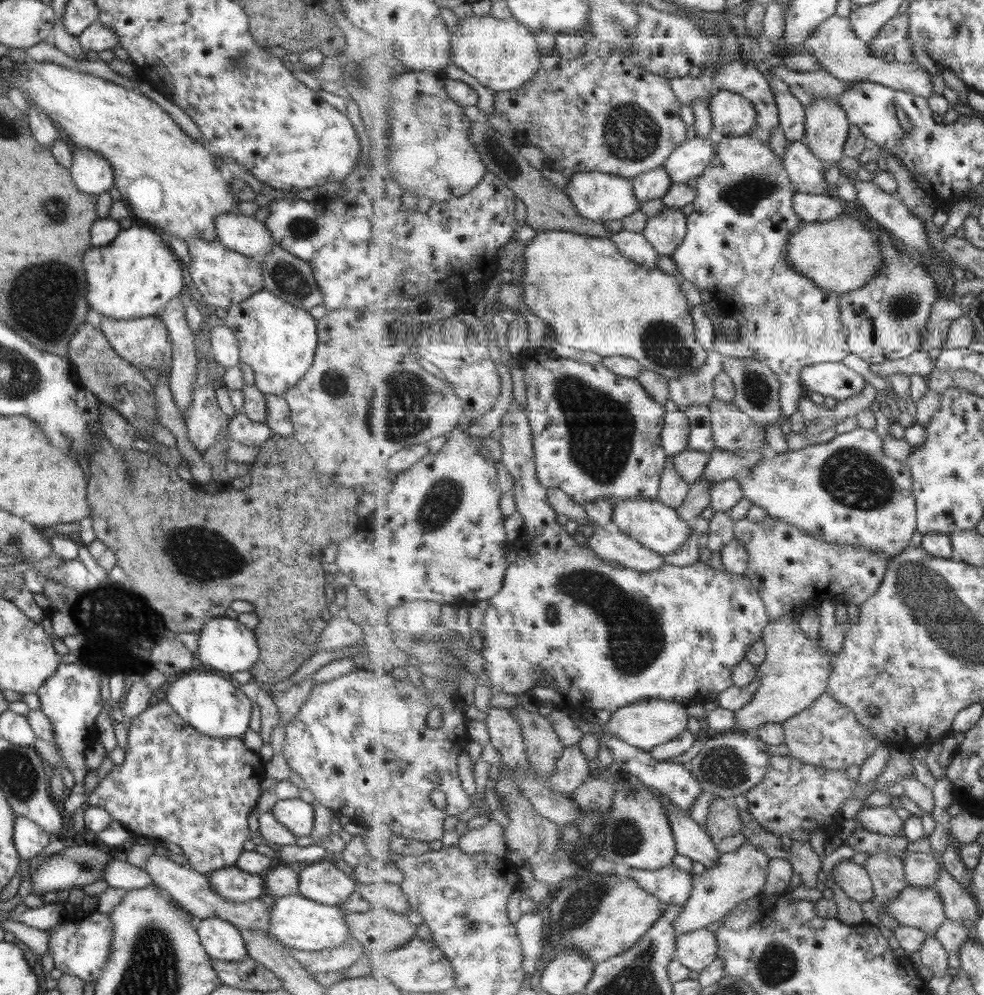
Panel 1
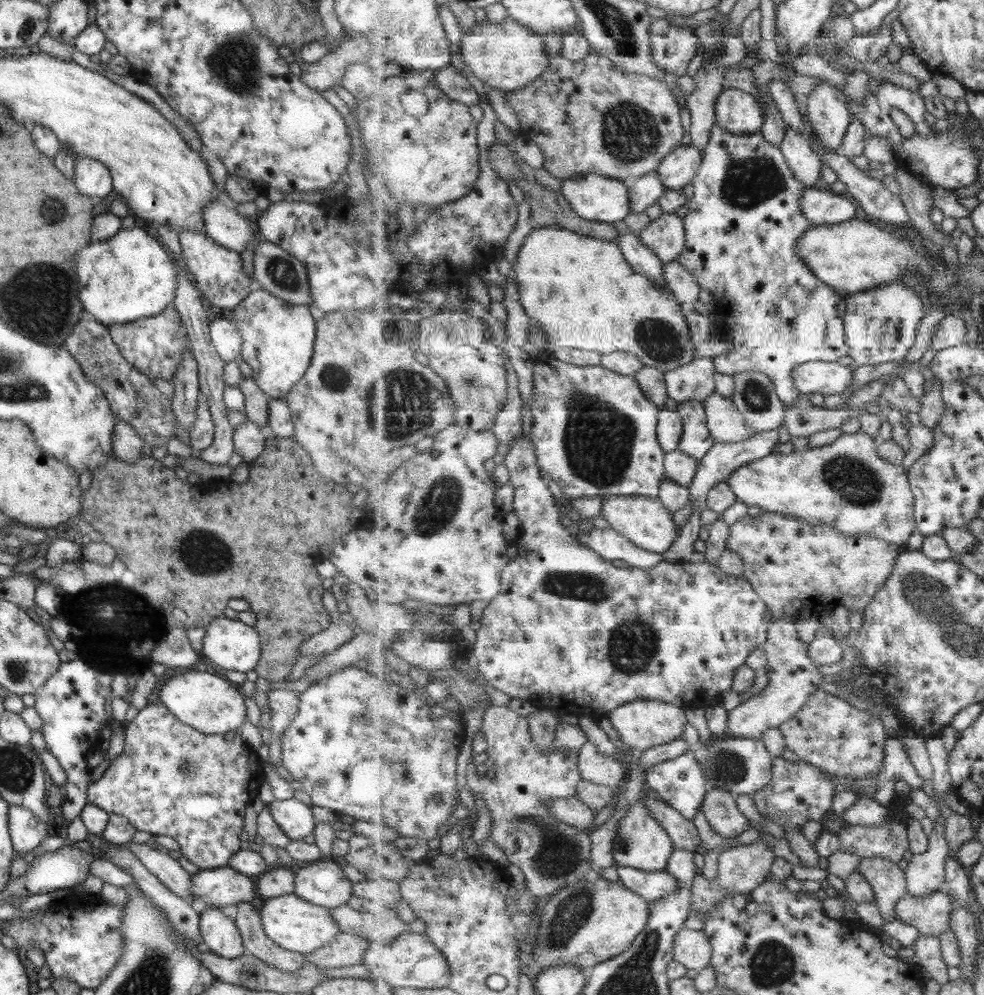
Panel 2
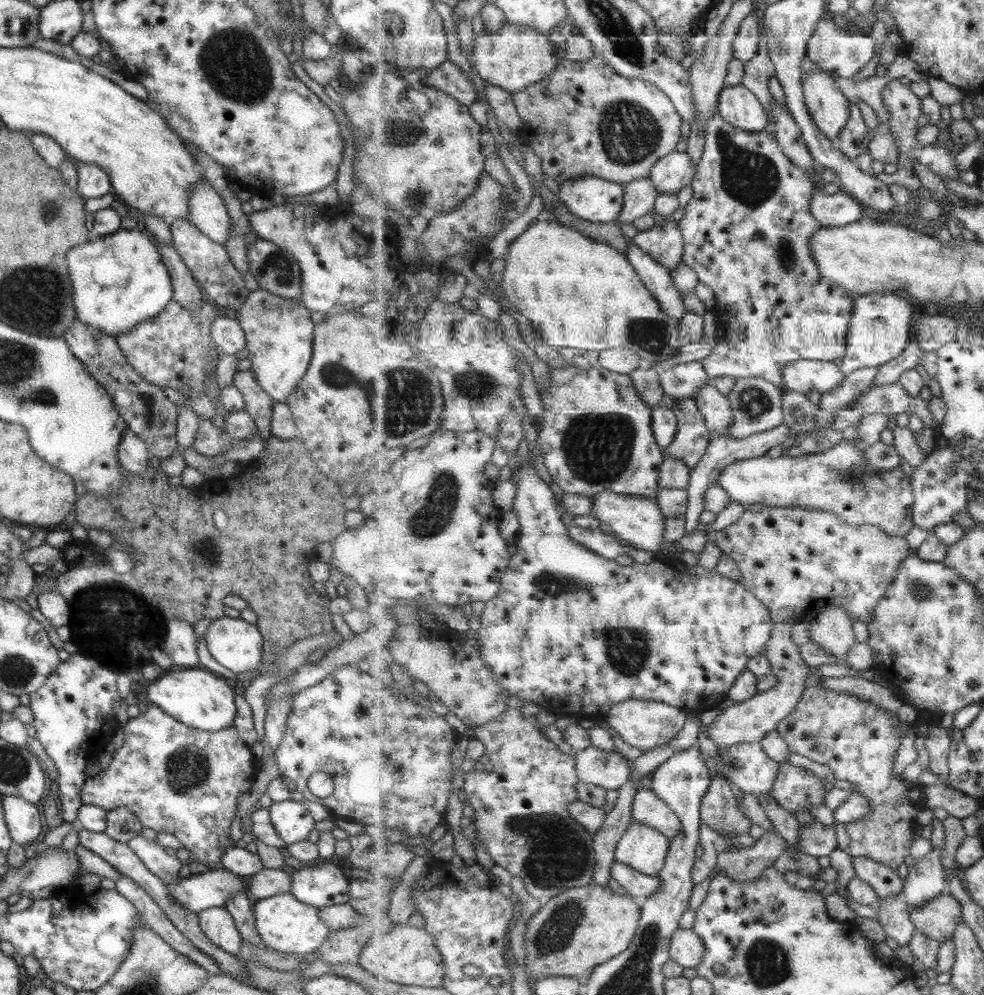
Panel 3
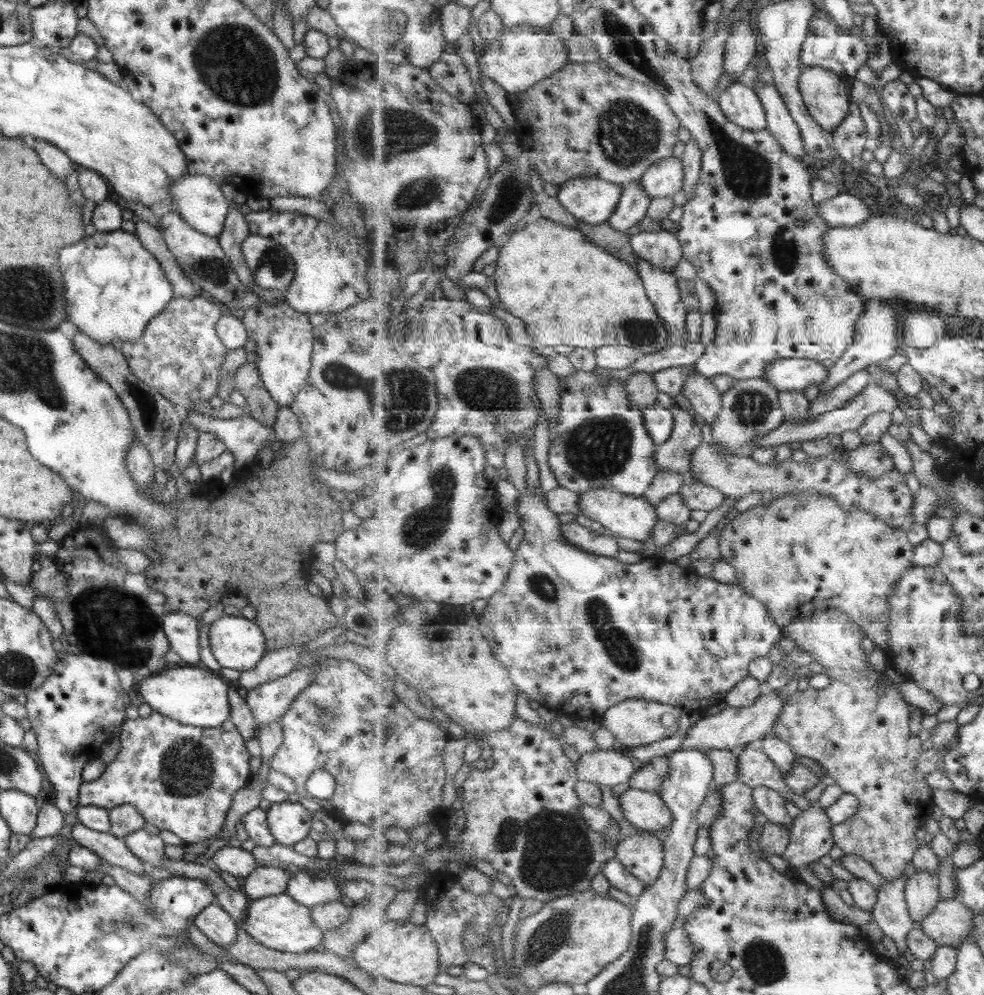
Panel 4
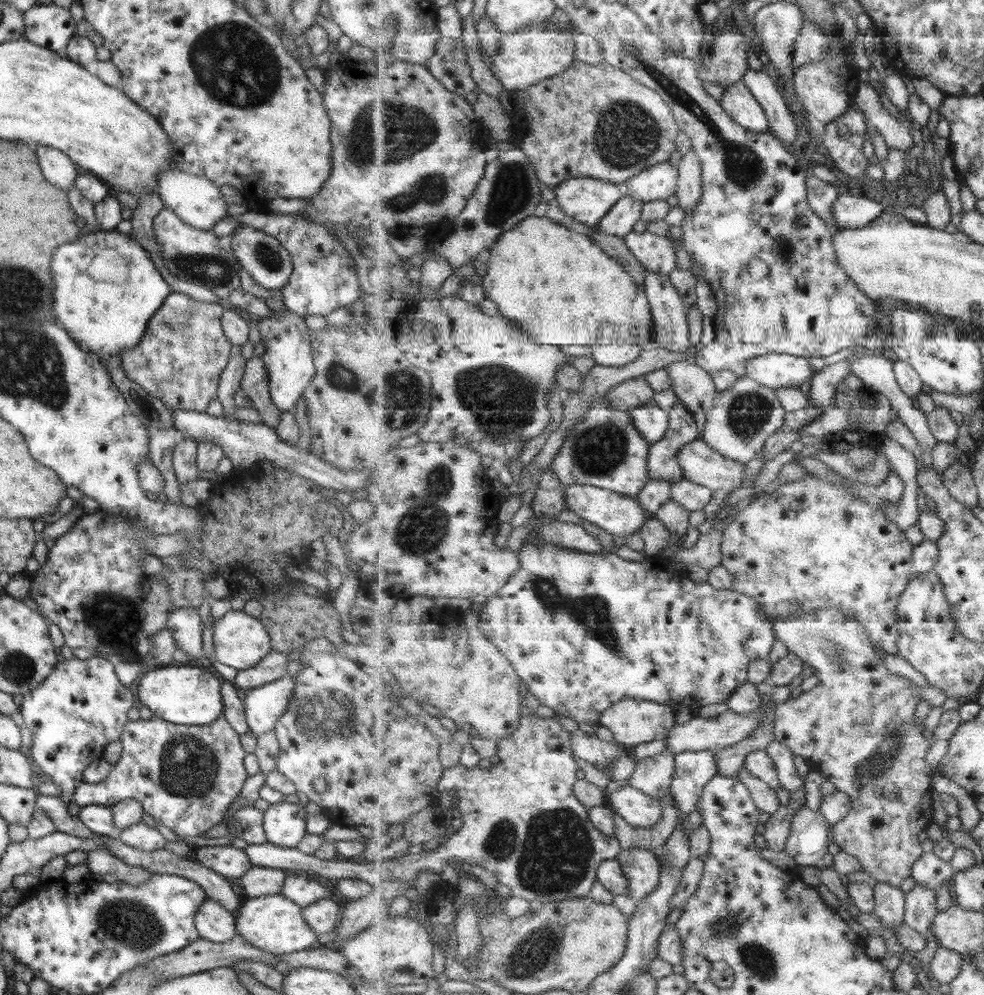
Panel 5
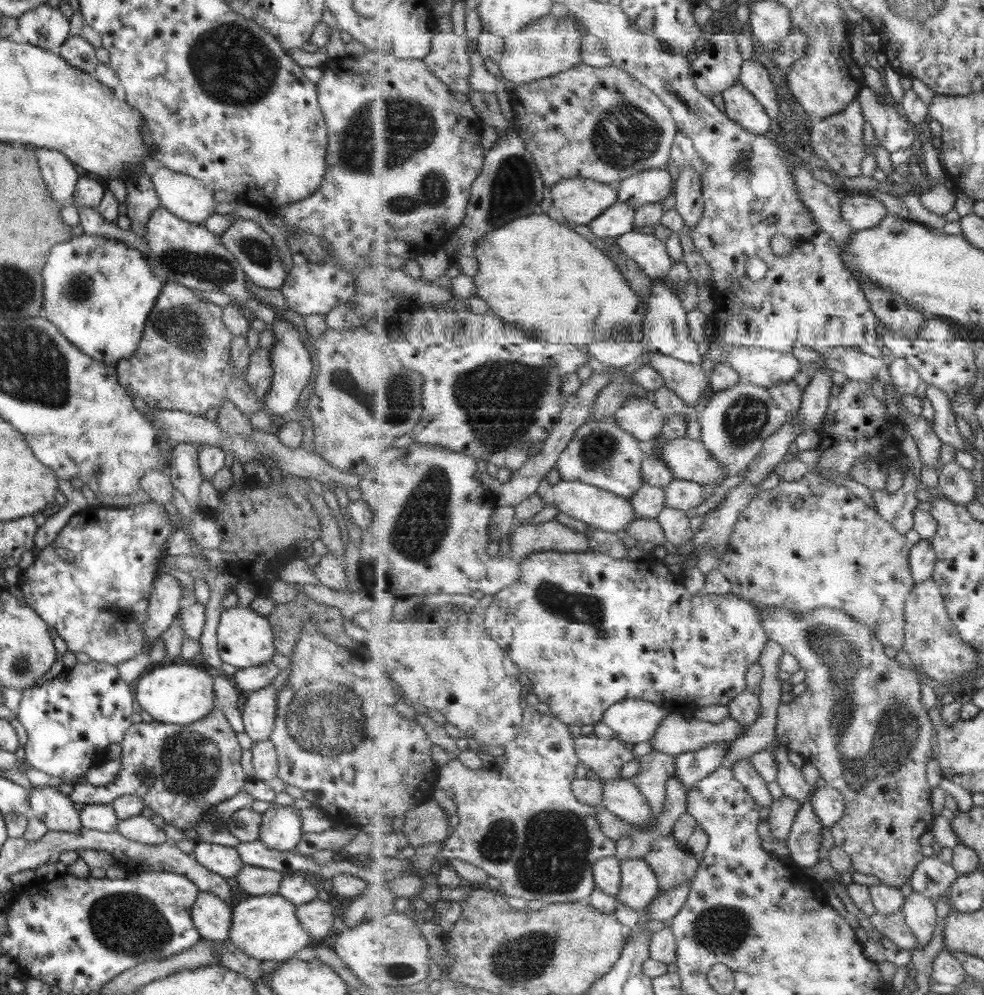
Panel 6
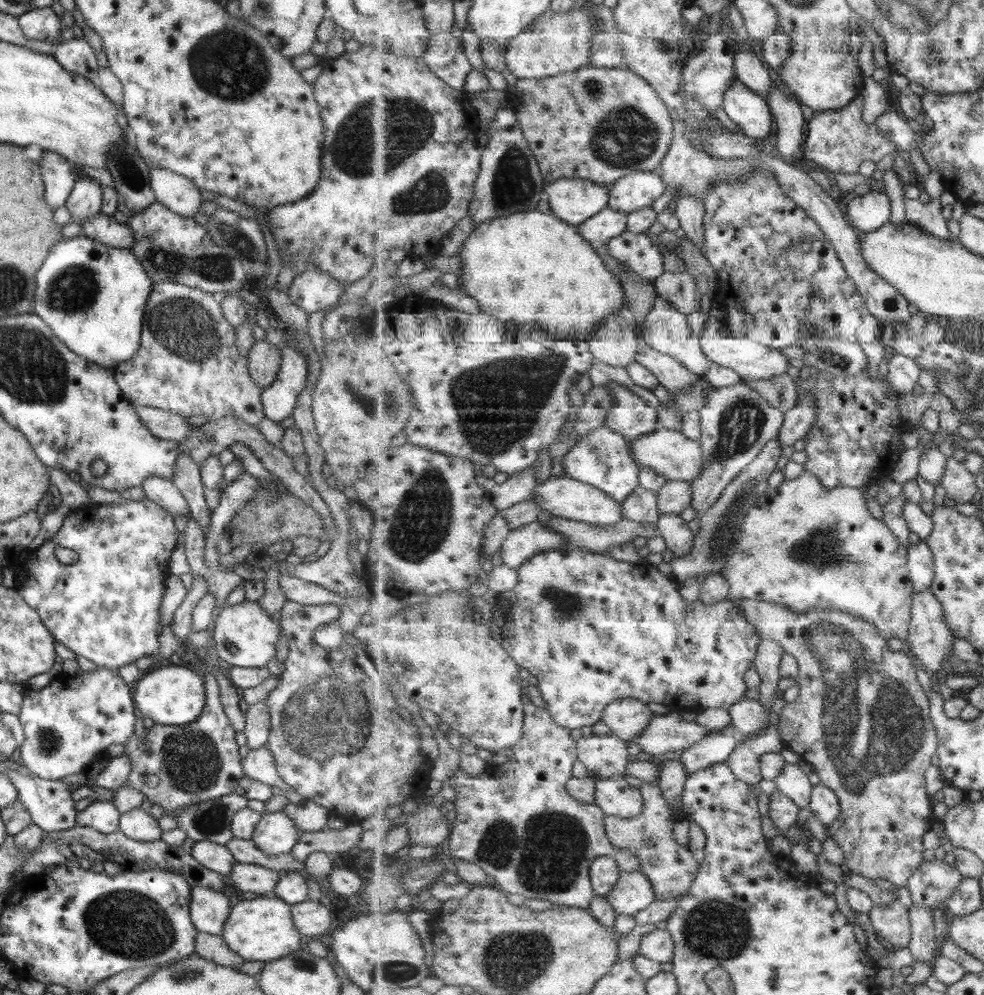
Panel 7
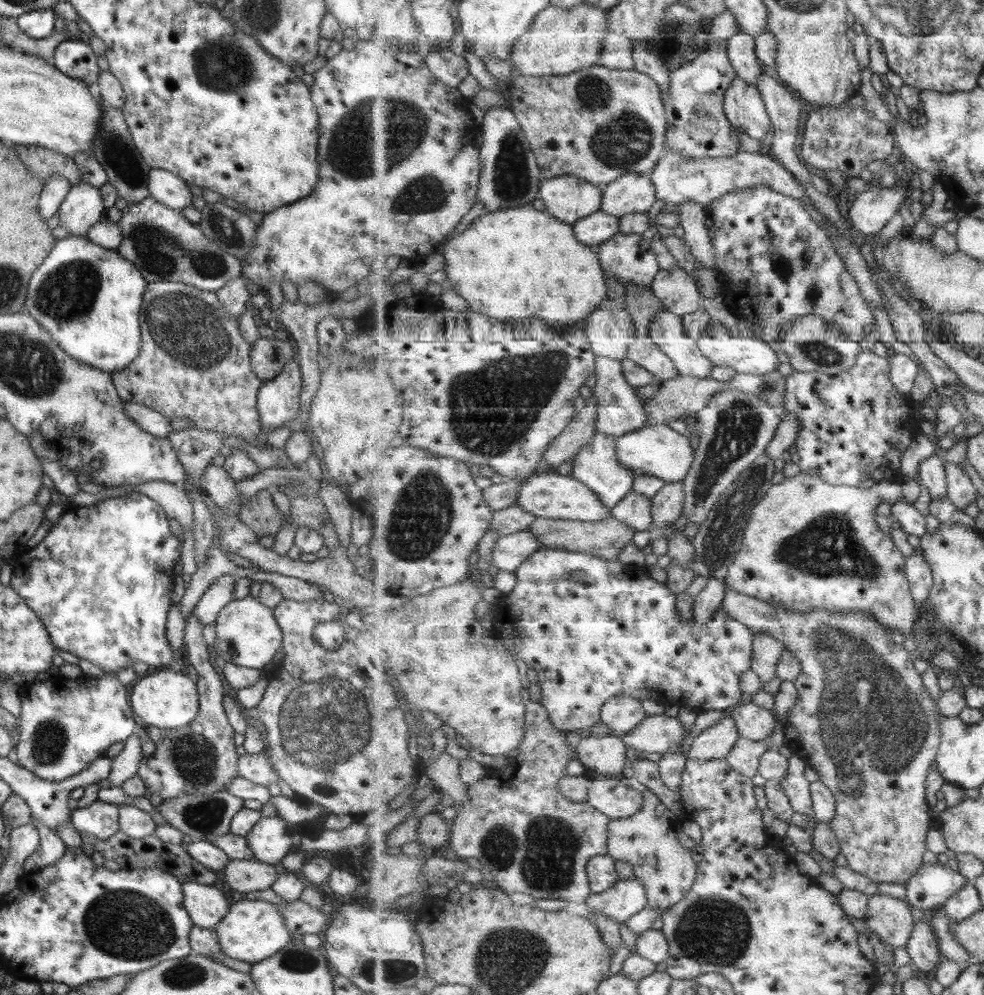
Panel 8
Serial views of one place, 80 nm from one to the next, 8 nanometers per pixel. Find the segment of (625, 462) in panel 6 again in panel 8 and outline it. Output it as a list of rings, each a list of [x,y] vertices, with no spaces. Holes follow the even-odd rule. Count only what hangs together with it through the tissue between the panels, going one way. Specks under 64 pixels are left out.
[[[597,432],[595,438],[583,447],[572,461],[572,476],[583,481],[597,493],[597,497],[605,502],[605,507],[615,508],[633,491],[636,474],[618,458],[616,453],[616,437],[613,434]]]

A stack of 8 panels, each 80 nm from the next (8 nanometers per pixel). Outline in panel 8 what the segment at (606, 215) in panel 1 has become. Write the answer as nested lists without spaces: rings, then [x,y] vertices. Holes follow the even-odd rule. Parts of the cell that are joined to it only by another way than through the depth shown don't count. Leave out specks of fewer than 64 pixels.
[[[571,175],[543,178],[540,199],[549,215],[571,225],[601,211],[604,202],[603,187],[584,178]]]

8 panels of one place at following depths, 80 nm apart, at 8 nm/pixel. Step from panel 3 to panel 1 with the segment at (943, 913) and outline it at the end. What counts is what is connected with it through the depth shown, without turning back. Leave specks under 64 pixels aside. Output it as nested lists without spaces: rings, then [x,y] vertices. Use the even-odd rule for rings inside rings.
[[[908,886],[903,892],[897,895],[895,900],[892,900],[888,904],[888,908],[878,908],[876,904],[874,906],[878,909],[878,912],[887,911],[901,925],[920,928],[930,936],[937,932],[947,919],[944,900],[941,898],[940,892],[932,887],[915,888],[914,886]]]

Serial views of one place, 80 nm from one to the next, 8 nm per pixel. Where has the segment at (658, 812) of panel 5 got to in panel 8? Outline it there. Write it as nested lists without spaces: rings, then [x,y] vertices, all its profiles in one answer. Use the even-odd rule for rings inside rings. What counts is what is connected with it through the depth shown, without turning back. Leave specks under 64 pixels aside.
[[[619,777],[594,780],[589,795],[588,803],[604,811],[611,819],[633,816],[644,805],[644,795],[625,786]]]

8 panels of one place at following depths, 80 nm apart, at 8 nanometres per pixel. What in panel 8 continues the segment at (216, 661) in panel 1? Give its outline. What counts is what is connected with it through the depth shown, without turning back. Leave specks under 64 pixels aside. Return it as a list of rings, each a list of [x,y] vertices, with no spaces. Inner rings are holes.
[[[248,594],[241,599],[233,599],[217,614],[213,622],[215,640],[210,648],[213,657],[219,657],[231,663],[255,670],[263,669],[266,663],[281,650],[282,632],[274,619],[272,608],[261,604],[257,597]]]

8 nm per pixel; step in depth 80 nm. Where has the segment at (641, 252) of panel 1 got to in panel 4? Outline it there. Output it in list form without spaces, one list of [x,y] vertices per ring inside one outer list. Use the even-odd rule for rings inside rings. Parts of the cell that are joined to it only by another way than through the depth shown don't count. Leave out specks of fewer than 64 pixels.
[[[638,258],[638,273],[641,275],[649,299],[656,306],[657,314],[668,327],[668,340],[671,345],[682,343],[684,322],[688,313],[674,273],[653,266],[647,259]]]

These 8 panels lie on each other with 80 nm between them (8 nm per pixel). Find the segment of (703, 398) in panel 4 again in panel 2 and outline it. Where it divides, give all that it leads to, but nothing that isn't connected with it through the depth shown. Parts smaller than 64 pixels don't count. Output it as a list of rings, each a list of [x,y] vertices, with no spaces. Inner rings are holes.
[[[712,392],[704,402],[710,433],[717,443],[736,443],[749,440],[757,433],[747,424],[734,400]]]

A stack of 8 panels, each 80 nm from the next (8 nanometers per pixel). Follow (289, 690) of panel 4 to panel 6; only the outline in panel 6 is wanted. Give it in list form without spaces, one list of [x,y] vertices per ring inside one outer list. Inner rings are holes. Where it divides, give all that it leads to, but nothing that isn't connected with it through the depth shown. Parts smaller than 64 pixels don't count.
[[[265,686],[248,692],[242,708],[243,732],[253,742],[263,742],[270,735],[275,720],[275,701],[273,687]]]

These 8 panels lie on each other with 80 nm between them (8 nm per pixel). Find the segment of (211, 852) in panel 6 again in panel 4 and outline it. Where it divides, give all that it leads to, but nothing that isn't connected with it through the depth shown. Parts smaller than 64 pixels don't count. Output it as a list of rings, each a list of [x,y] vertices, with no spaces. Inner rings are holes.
[[[225,845],[212,854],[209,862],[215,864],[217,870],[227,872],[237,880],[242,881],[256,866],[255,859],[249,851],[239,847]]]

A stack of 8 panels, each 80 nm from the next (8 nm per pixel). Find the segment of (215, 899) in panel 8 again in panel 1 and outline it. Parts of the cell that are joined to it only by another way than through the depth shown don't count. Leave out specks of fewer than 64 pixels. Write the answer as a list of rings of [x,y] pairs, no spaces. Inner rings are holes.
[[[213,915],[197,920],[195,927],[207,956],[233,962],[246,955],[245,939],[230,922]]]

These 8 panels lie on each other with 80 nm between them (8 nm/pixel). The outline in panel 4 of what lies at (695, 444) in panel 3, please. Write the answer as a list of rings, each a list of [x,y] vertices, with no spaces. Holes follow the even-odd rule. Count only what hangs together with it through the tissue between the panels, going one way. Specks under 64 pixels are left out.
[[[683,394],[673,395],[670,407],[673,416],[676,418],[676,425],[673,427],[672,437],[664,444],[660,445],[656,452],[656,463],[660,470],[672,470],[678,472],[686,478],[687,483],[692,480],[692,452],[703,441],[703,423],[706,420],[694,409],[691,401]]]

